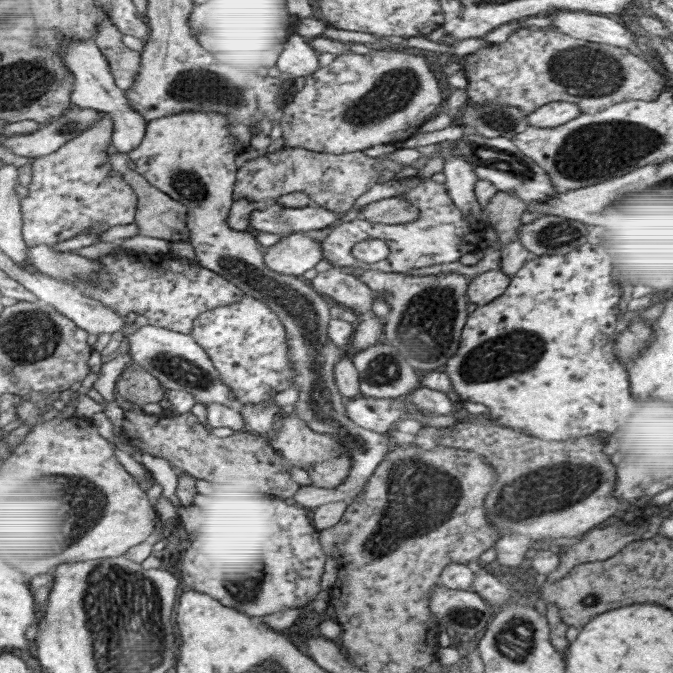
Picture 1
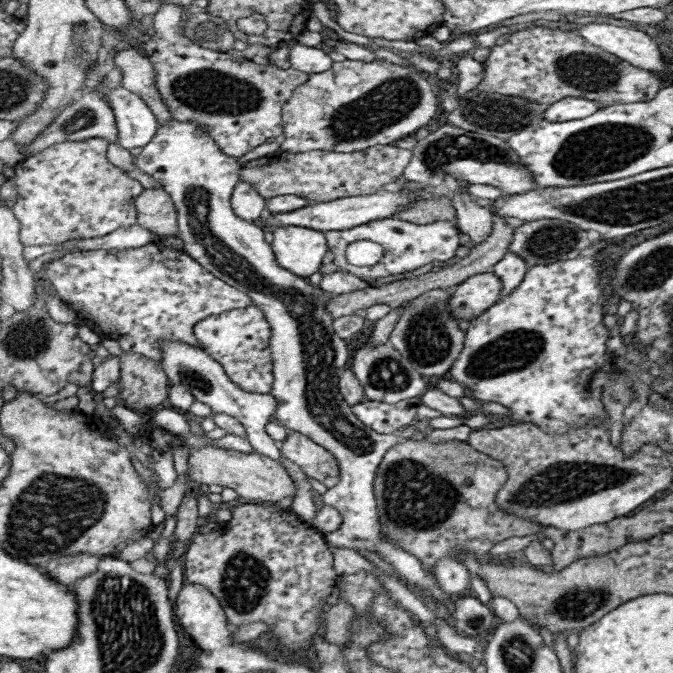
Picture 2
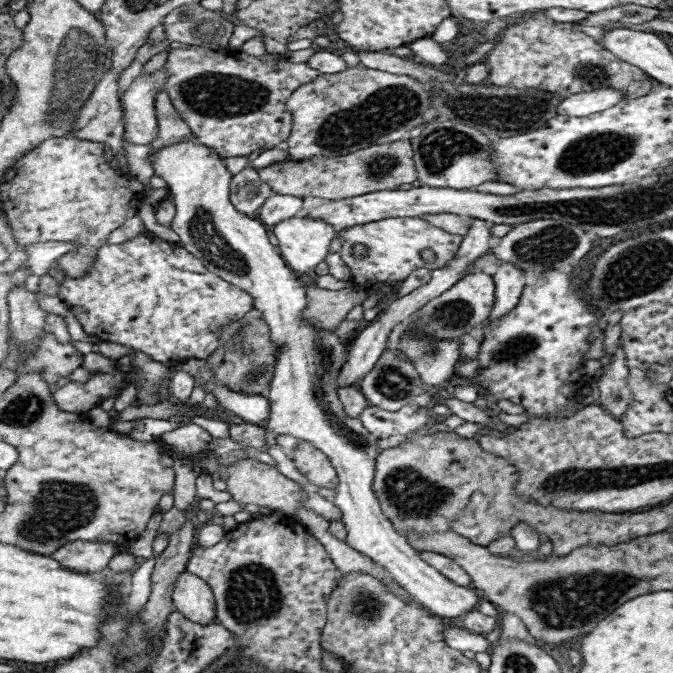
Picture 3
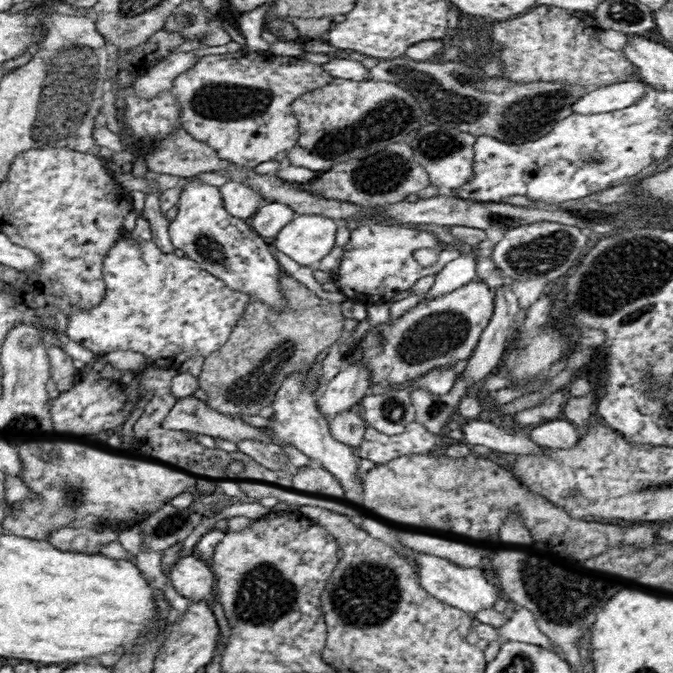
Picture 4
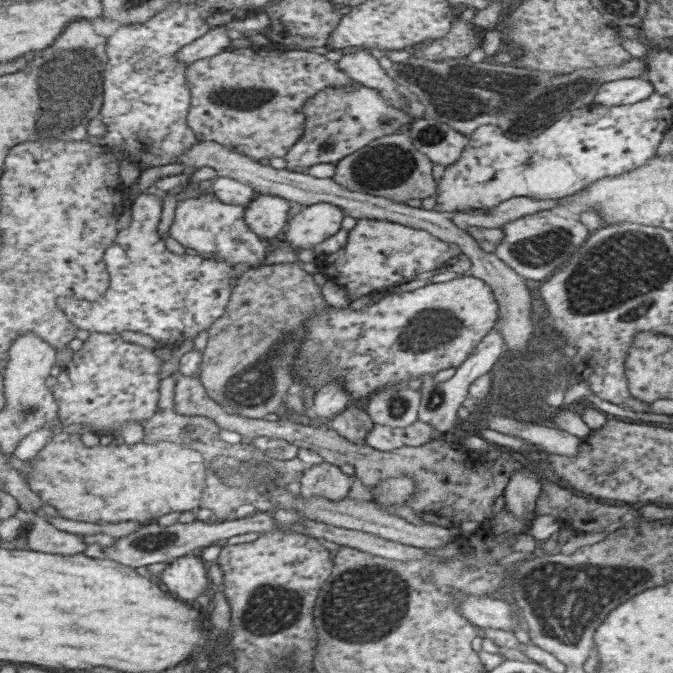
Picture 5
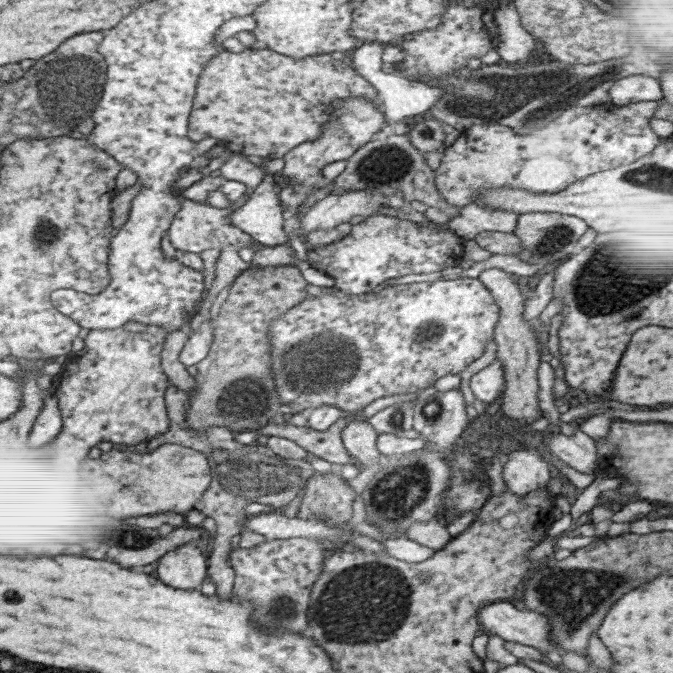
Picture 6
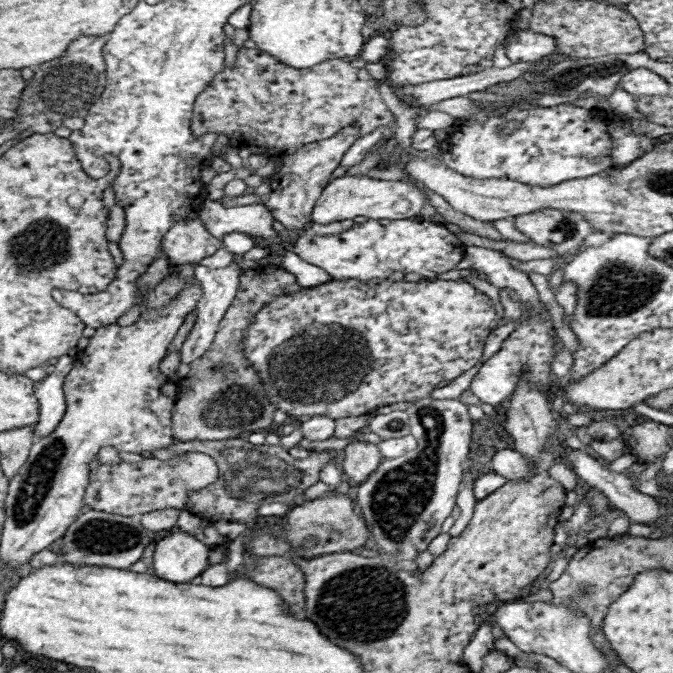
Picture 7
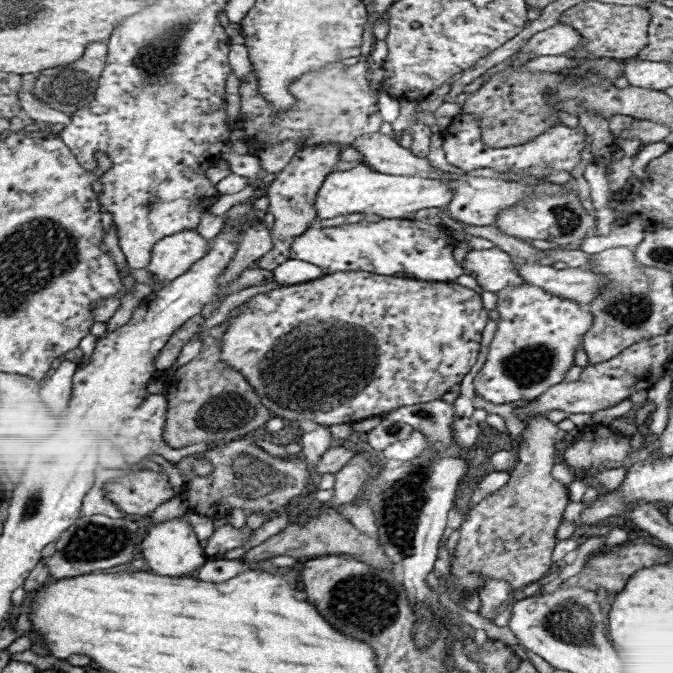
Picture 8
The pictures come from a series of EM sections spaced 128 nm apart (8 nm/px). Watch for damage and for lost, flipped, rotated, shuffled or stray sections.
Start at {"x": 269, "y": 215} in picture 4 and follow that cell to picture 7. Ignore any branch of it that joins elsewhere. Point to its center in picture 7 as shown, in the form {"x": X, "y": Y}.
{"x": 256, "y": 220}

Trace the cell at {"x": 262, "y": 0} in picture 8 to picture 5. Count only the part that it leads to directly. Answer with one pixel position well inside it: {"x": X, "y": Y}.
{"x": 304, "y": 19}

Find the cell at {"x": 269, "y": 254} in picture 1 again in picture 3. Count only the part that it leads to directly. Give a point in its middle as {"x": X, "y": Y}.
{"x": 304, "y": 242}

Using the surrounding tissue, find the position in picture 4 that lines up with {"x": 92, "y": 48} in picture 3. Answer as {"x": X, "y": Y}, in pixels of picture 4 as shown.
{"x": 91, "y": 53}

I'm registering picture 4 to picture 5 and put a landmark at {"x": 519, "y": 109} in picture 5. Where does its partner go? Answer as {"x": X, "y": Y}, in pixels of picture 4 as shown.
{"x": 518, "y": 113}

